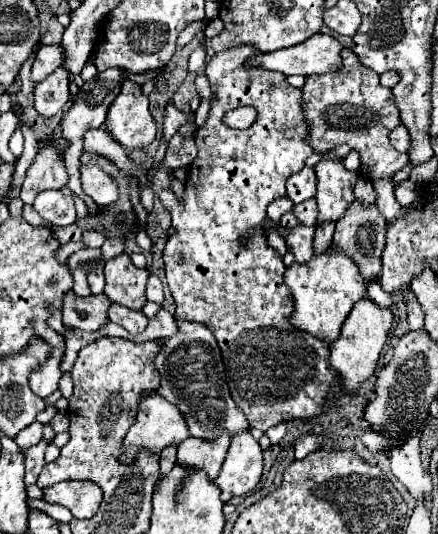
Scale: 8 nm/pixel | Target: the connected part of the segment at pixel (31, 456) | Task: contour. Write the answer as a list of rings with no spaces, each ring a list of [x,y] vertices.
[[[40,440],[36,446],[32,446],[32,448],[28,448],[28,450],[24,452],[26,484],[28,484],[28,486],[30,486],[30,484],[36,484],[36,478],[38,478],[42,466],[46,464],[46,462],[44,462],[44,450],[46,450],[48,444],[50,444],[48,440]]]

